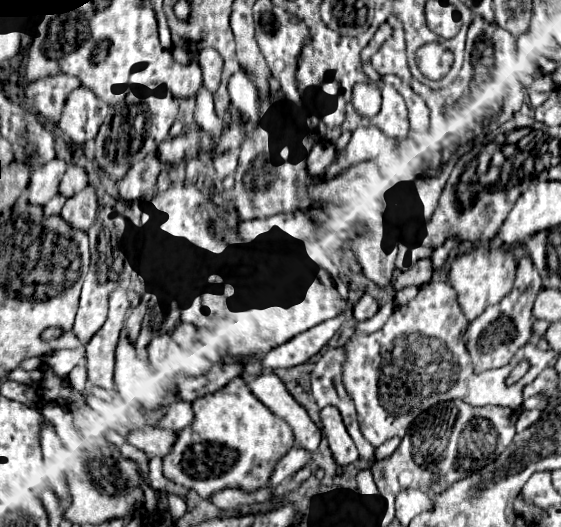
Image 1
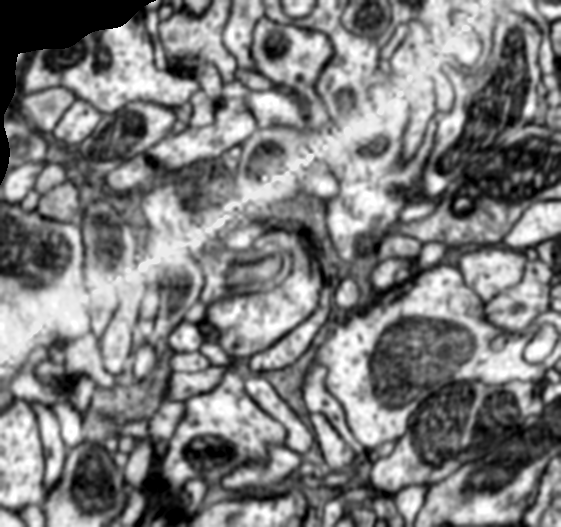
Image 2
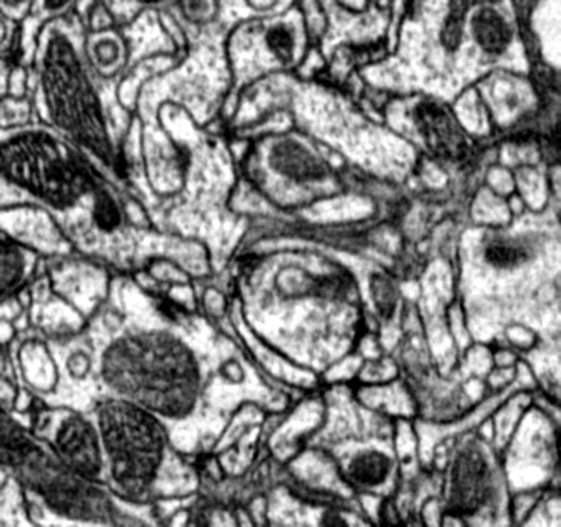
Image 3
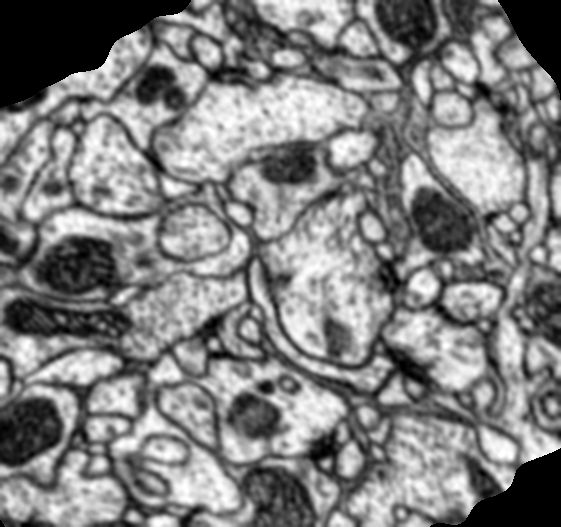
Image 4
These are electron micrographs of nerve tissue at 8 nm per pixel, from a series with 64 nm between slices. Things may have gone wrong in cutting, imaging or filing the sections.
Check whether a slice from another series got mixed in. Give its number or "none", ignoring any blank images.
none

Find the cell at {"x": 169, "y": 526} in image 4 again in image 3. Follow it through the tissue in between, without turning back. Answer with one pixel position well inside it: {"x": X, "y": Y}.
{"x": 23, "y": 401}

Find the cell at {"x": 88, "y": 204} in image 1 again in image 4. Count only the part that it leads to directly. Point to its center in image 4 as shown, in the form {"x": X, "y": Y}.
{"x": 449, "y": 110}

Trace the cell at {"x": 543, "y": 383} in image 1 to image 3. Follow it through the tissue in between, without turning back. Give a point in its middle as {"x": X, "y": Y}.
{"x": 3, "y": 391}

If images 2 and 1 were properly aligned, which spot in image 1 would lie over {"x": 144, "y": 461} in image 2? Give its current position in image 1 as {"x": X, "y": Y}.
{"x": 143, "y": 457}

